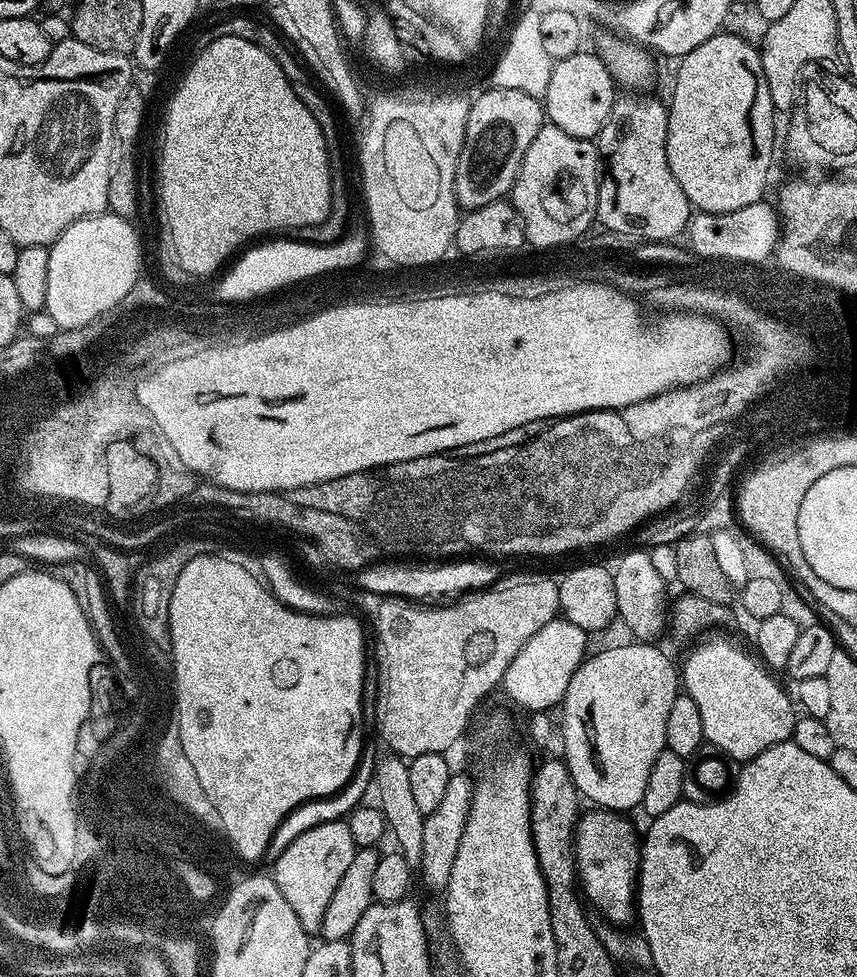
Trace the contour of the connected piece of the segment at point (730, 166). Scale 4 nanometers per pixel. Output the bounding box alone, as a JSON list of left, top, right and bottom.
[666,30,778,212]

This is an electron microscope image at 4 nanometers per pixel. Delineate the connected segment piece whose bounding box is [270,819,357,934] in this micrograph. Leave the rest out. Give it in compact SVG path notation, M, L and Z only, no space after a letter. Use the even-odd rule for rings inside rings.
M328 820L325 824L316 824L305 832L300 832L280 852L276 865L270 869L272 880L282 890L282 898L290 902L302 930L309 934L319 933L322 918L326 915L326 906L330 906L330 897L342 874L350 866L350 858L356 853L354 838L350 838L350 826L343 820Z

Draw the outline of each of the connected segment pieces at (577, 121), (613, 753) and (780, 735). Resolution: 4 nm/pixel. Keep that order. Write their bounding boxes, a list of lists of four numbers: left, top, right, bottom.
[[542,50,618,141],[558,642,678,814],[682,636,798,762]]

